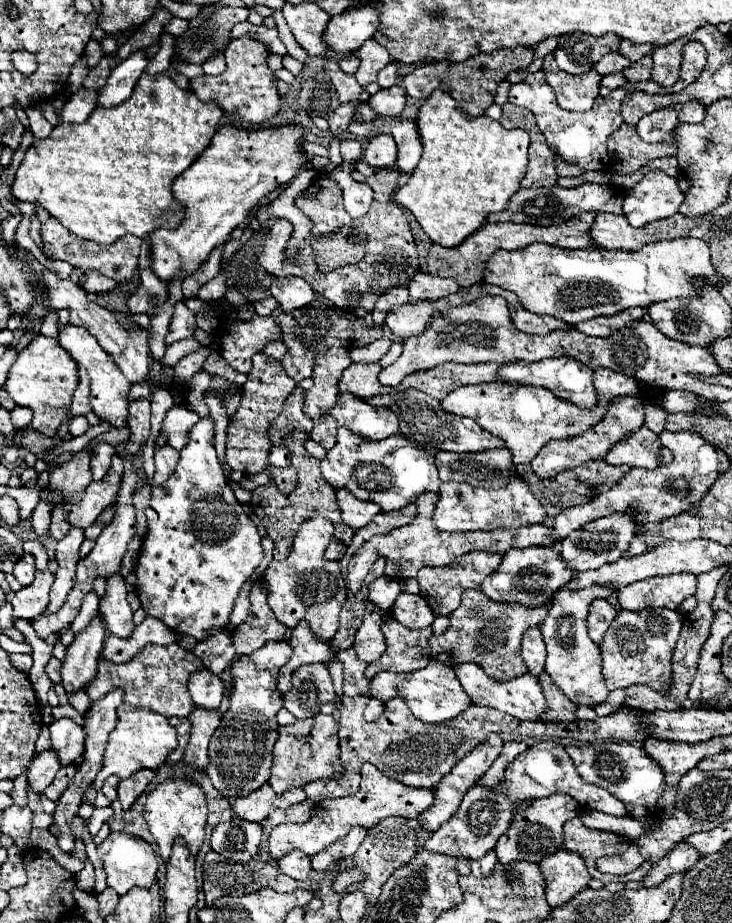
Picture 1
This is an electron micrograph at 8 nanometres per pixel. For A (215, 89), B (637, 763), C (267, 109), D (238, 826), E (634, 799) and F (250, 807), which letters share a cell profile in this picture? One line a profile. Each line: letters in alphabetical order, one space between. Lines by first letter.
A C
B E
D
F

